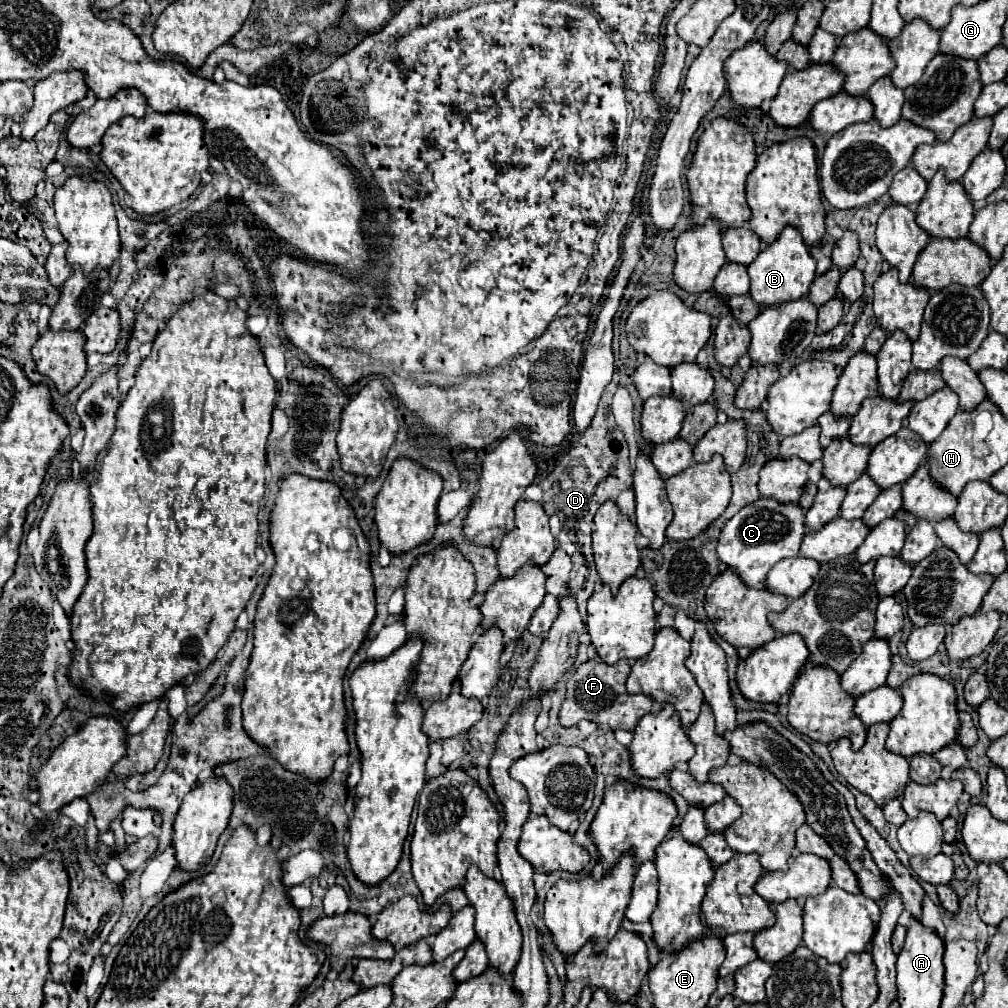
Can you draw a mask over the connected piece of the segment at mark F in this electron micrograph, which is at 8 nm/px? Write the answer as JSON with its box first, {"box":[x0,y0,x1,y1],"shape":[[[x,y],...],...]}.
{"box":[558,657,652,731],"shape":[[[598,657],[588,659],[566,681],[566,699],[558,711],[558,721],[562,727],[574,727],[578,721],[586,719],[596,723],[598,727],[608,727],[612,731],[626,729],[632,731],[640,717],[652,711],[652,699],[646,695],[628,695],[626,693],[626,677],[630,673],[628,659],[622,659],[614,665],[606,665],[598,661]]]}

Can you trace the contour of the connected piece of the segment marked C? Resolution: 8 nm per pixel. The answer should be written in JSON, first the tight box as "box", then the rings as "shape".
{"box":[716,497,804,587],"shape":[[[760,497],[752,505],[746,505],[746,509],[740,509],[740,513],[736,513],[736,517],[732,517],[724,525],[716,545],[718,561],[732,569],[744,581],[744,585],[758,587],[760,583],[764,583],[766,573],[780,559],[798,555],[804,537],[802,517],[804,511],[798,505],[782,505],[774,499]]]}

